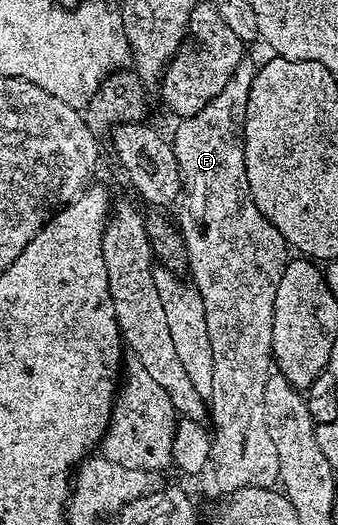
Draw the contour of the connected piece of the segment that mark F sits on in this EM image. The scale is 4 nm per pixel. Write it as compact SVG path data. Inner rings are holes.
M243 58L240 66L232 74L228 86L200 110L200 114L188 116L177 121L178 129L172 135L174 153L176 154L176 166L180 170L180 182L182 191L180 199L177 201L178 220L176 227L182 236L184 246L188 250L188 273L193 287L197 288L200 298L204 302L204 318L208 322L208 342L212 346L212 354L208 361L210 367L210 396L208 392L208 420L214 423L212 427L212 439L210 442L210 462L209 467L214 468L214 484L222 491L222 494L229 494L241 488L274 488L278 484L278 471L280 470L280 458L276 454L272 438L268 435L268 426L264 423L264 386L266 380L272 375L272 322L274 321L274 307L276 306L276 286L280 286L280 274L284 274L288 263L288 245L280 230L260 214L256 202L250 193L248 178L246 177L246 163L244 162L244 122L246 121L246 111L248 110L248 90L252 90L252 78L256 71L256 64L250 58Z

